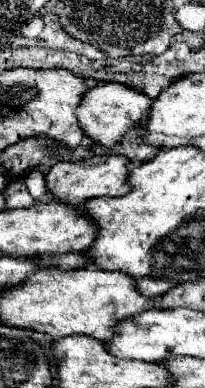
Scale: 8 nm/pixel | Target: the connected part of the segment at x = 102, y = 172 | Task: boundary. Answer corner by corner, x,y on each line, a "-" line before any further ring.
119,154
91,156
81,162
57,162
45,176
49,192
69,204
83,204
97,196
123,196
131,190
129,184
129,158

